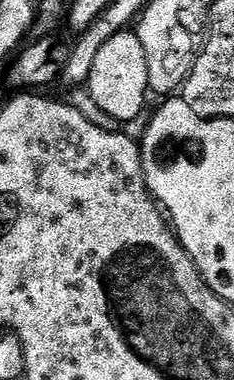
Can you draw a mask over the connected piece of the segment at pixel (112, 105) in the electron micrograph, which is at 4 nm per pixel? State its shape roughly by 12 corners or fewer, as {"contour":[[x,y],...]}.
{"contour":[[138,32],[113,35],[89,90],[115,121],[143,113],[149,86]]}

